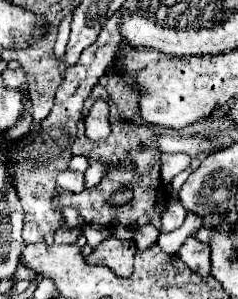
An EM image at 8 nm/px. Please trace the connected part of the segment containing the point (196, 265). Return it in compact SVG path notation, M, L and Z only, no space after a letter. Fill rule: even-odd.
M189 237L183 247L179 249L179 257L183 259L185 265L189 265L195 273L199 275L209 275L211 271L211 261L209 261L209 245Z

